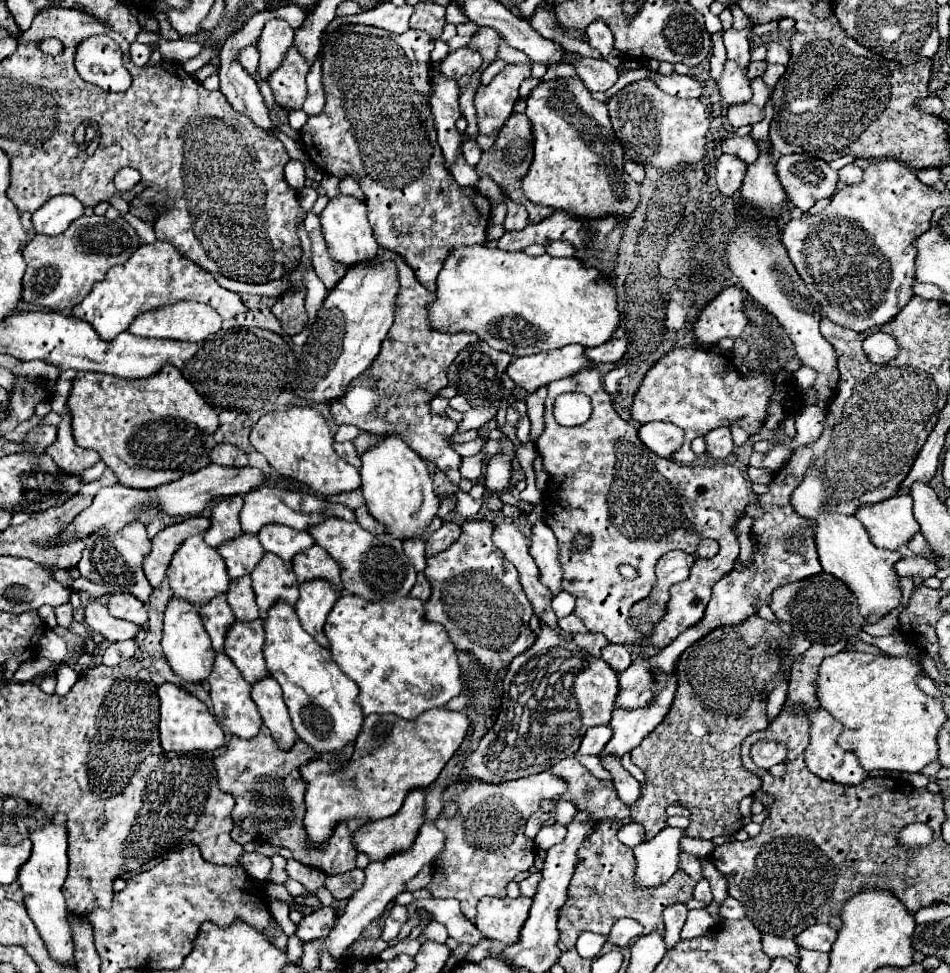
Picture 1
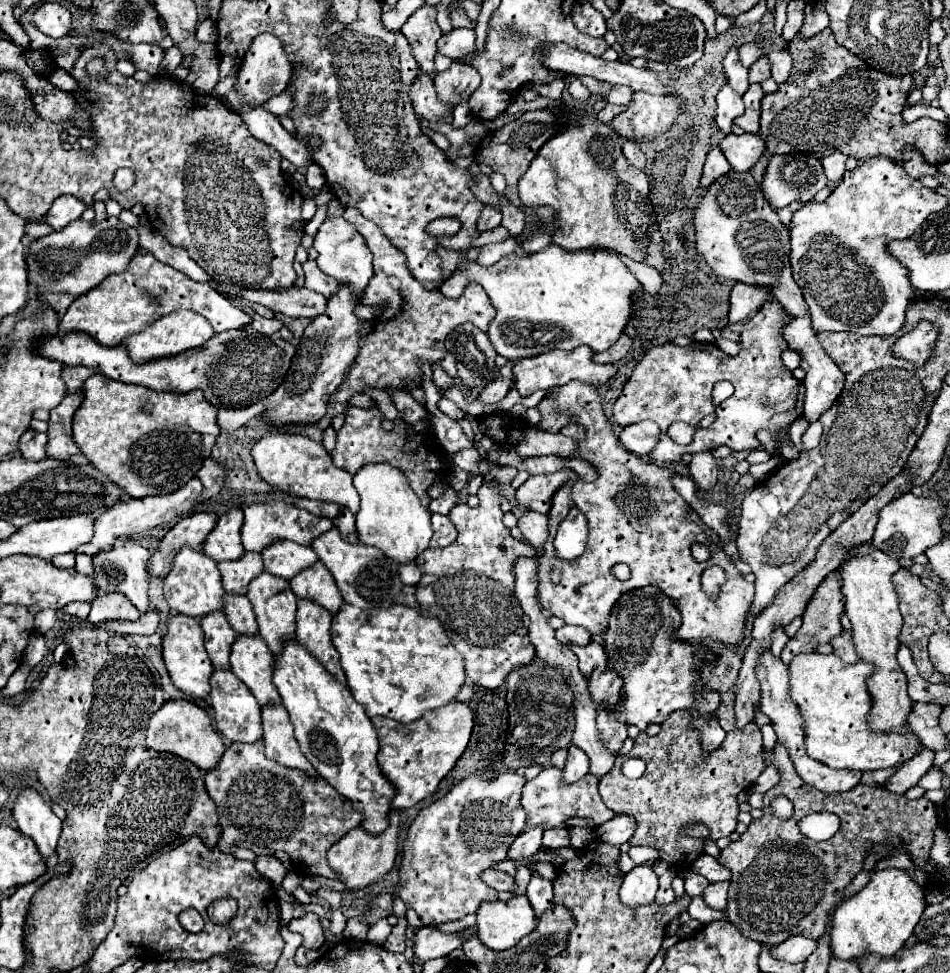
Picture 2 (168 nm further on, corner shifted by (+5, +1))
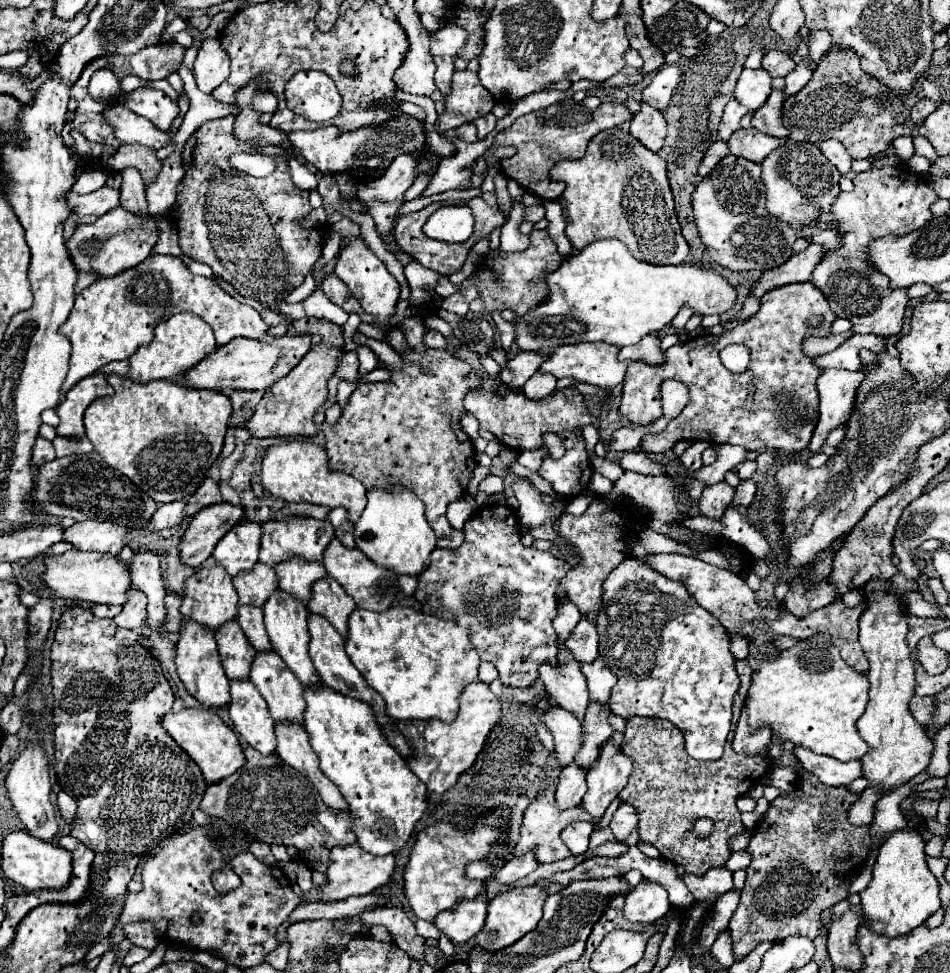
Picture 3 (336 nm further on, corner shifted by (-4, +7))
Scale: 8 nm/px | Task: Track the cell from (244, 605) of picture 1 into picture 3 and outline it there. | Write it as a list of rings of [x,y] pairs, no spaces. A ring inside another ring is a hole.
[[[242,604],[238,606],[238,618],[236,622],[240,624],[242,632],[246,634],[246,638],[250,640],[250,644],[256,650],[270,650],[270,642],[268,642],[268,634],[264,628],[264,620],[262,620],[262,608],[254,606],[254,604]]]

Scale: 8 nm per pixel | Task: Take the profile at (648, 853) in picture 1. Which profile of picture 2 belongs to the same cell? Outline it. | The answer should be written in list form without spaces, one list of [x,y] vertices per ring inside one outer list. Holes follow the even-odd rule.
[[[637,866],[623,876],[619,898],[625,906],[645,906],[655,900],[657,894],[657,874],[651,866]]]

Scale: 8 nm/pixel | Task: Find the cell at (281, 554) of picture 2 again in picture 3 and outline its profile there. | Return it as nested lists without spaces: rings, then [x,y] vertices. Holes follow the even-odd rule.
[[[294,556],[286,562],[278,562],[274,568],[278,574],[280,588],[288,594],[296,594],[304,602],[308,602],[312,584],[326,574],[322,562],[304,560],[302,556]]]

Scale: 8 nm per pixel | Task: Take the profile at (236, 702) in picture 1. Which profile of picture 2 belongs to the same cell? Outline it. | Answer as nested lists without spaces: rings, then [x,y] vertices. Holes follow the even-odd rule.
[[[215,670],[211,676],[211,700],[215,710],[215,724],[217,730],[229,738],[231,742],[257,742],[261,740],[261,706],[257,704],[255,696],[249,688],[229,670]]]

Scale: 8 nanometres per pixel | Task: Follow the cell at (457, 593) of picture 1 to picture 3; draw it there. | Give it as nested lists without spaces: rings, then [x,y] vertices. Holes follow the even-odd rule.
[[[492,504],[476,512],[466,520],[464,534],[466,538],[460,548],[436,548],[432,552],[430,566],[418,576],[414,596],[426,606],[434,606],[436,616],[452,618],[456,624],[466,628],[480,658],[492,662],[500,672],[502,684],[522,688],[530,686],[538,678],[538,666],[544,660],[554,660],[558,654],[552,618],[556,616],[558,607],[556,588],[570,570],[570,564],[550,552],[524,546],[520,542],[516,512],[504,504]]]

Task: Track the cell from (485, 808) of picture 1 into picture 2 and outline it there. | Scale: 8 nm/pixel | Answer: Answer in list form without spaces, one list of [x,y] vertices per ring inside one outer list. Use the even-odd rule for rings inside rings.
[[[499,774],[493,780],[485,776],[469,776],[455,784],[441,800],[435,800],[431,806],[419,812],[413,820],[407,840],[403,844],[403,860],[399,866],[399,884],[395,886],[393,894],[405,902],[407,908],[413,908],[421,918],[421,924],[441,924],[451,920],[461,920],[467,914],[475,914],[479,904],[489,900],[497,900],[497,890],[489,888],[479,874],[487,868],[505,860],[505,854],[513,840],[525,828],[525,810],[519,804],[521,788],[527,780],[517,774]]]

